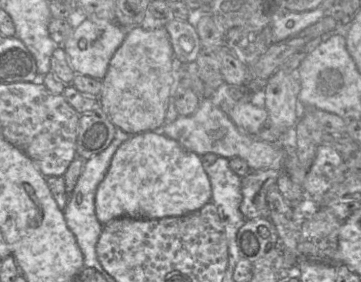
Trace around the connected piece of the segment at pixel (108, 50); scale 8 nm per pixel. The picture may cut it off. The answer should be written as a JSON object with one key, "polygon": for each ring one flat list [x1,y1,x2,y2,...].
{"polygon":[[98,17,78,18,75,28,63,46,67,60,74,75,81,74,102,80,107,73,111,58,123,43,128,29,121,27,116,21,109,22]]}

